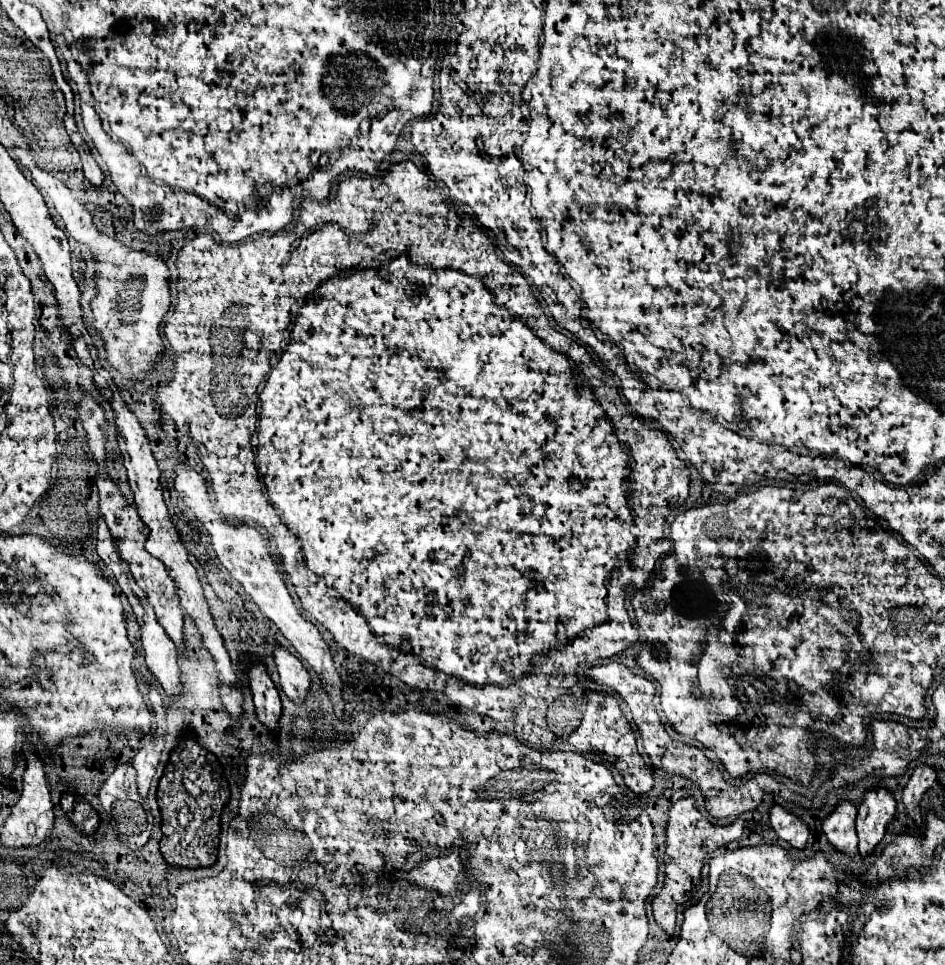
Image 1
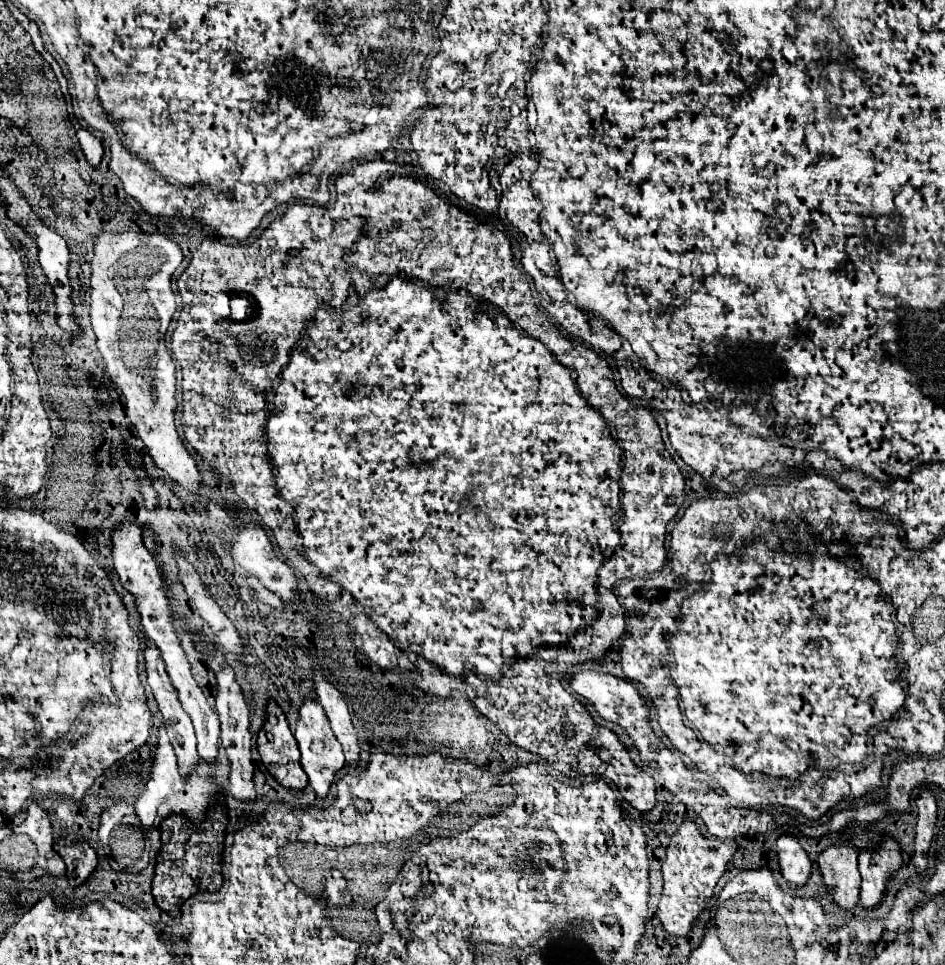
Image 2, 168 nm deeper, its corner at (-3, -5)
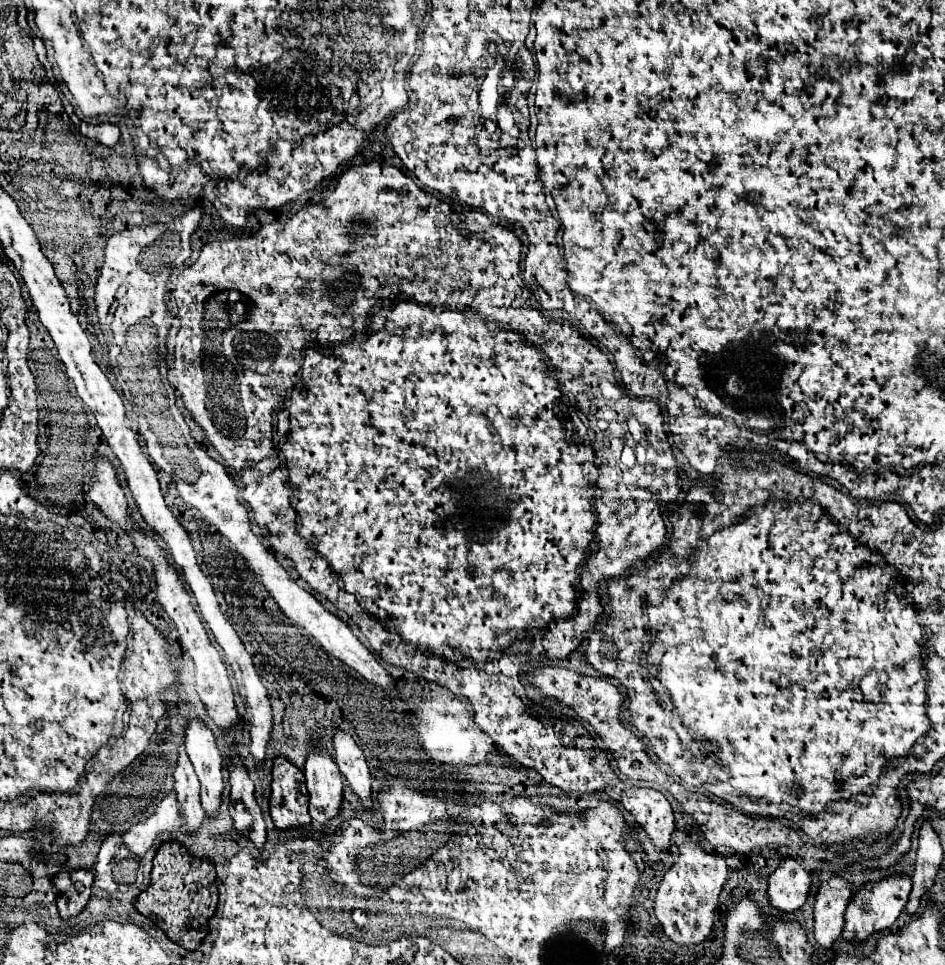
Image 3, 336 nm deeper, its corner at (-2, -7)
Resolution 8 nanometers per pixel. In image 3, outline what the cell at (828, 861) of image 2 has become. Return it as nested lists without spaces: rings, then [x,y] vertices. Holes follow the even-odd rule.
[[[842,877],[822,883],[814,903],[814,939],[820,947],[830,949],[844,929],[844,911],[852,899],[852,887]]]

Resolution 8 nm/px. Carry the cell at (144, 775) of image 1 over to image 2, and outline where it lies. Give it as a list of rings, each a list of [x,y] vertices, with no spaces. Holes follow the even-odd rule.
[[[175,757],[173,761],[165,759],[165,761],[153,763],[149,781],[145,783],[141,797],[135,801],[135,813],[139,815],[143,829],[153,827],[153,819],[157,815],[159,803],[163,803],[167,795],[173,795],[181,789],[183,789],[183,777],[177,771]]]

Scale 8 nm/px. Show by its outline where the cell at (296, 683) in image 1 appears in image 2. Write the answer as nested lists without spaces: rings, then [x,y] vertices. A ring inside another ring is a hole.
[[[307,699],[307,701],[301,703],[297,729],[295,729],[295,739],[297,739],[299,751],[301,751],[301,765],[307,773],[307,777],[309,777],[309,783],[311,783],[313,791],[317,795],[325,797],[329,793],[329,785],[331,785],[335,773],[345,765],[345,757],[343,757],[341,743],[333,735],[333,731],[329,727],[329,719],[327,719],[323,707],[317,703],[317,699]]]

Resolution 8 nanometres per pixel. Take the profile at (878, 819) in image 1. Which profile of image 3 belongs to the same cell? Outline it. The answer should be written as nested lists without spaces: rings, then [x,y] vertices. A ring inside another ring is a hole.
[[[906,875],[890,877],[890,879],[884,879],[884,881],[860,887],[856,891],[854,899],[850,901],[848,909],[846,909],[846,925],[844,925],[844,931],[842,931],[842,939],[844,941],[864,941],[872,933],[888,929],[896,921],[896,917],[902,913],[904,905],[908,903],[910,889],[912,889],[912,881]]]

